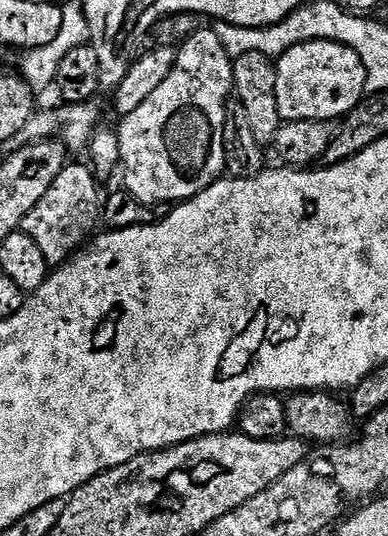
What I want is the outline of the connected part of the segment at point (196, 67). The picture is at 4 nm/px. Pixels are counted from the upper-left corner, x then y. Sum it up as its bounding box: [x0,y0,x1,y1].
[118,29,234,205]

